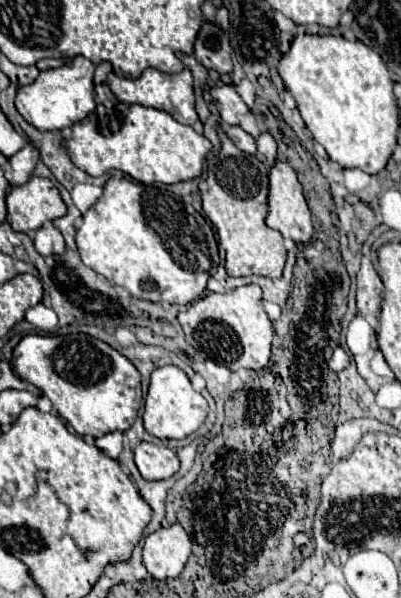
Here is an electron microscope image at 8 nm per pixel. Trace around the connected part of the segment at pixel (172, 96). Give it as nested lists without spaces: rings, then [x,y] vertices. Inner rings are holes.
[[[146,69],[138,79],[124,79],[114,73],[108,75],[108,87],[122,103],[140,103],[144,107],[154,107],[160,111],[166,111],[176,121],[184,125],[194,125],[198,121],[198,113],[194,107],[194,89],[192,89],[192,75],[188,69],[182,69],[180,73],[162,73],[158,69]]]

